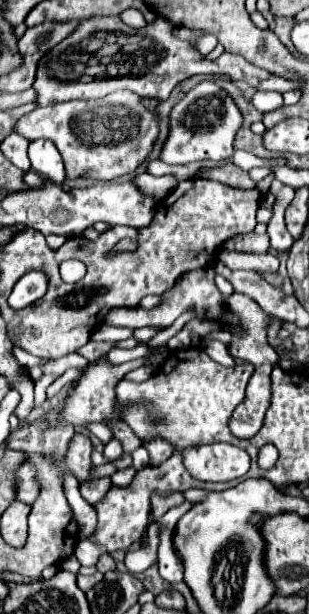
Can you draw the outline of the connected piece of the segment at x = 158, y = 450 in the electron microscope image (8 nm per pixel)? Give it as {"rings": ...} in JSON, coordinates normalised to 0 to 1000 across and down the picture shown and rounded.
{"rings":[[[495,712],[495,715],[482,715],[476,721],[469,721],[469,718],[456,718],[456,725],[482,735],[489,757],[521,754],[521,751],[547,748],[547,744],[566,738],[560,721],[547,721],[547,718],[540,718],[540,715],[528,715],[528,712]]]}

